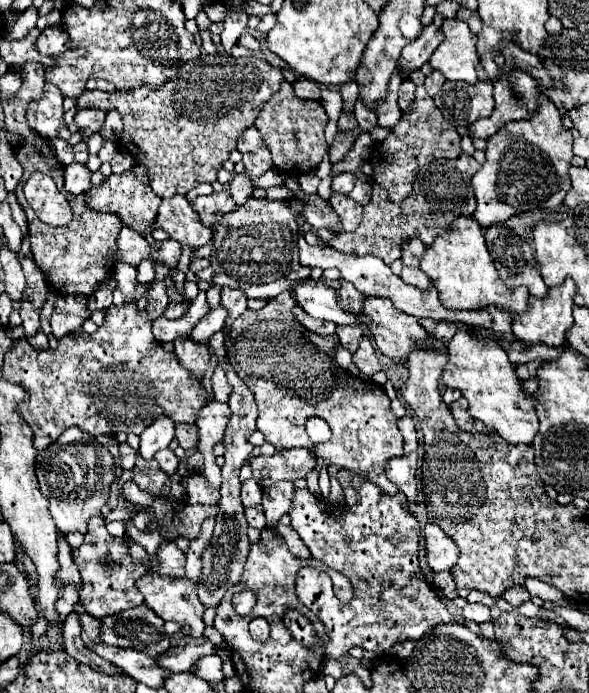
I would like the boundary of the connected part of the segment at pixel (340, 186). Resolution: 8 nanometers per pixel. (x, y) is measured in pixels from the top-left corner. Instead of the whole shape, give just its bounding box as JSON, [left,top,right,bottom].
[332,173,358,195]

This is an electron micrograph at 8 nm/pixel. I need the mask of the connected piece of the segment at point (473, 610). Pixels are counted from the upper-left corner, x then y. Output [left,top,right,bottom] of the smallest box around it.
[462,603,490,623]

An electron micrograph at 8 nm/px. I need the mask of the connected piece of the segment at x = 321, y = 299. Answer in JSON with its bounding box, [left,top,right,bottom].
[294,281,360,325]

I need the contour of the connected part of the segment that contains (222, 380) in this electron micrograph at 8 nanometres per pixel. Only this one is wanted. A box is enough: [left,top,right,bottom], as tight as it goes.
[212,365,232,401]

